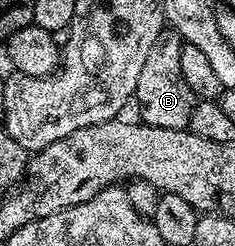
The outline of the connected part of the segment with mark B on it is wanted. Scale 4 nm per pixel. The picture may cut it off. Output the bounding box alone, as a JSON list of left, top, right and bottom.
[133,28,196,129]

